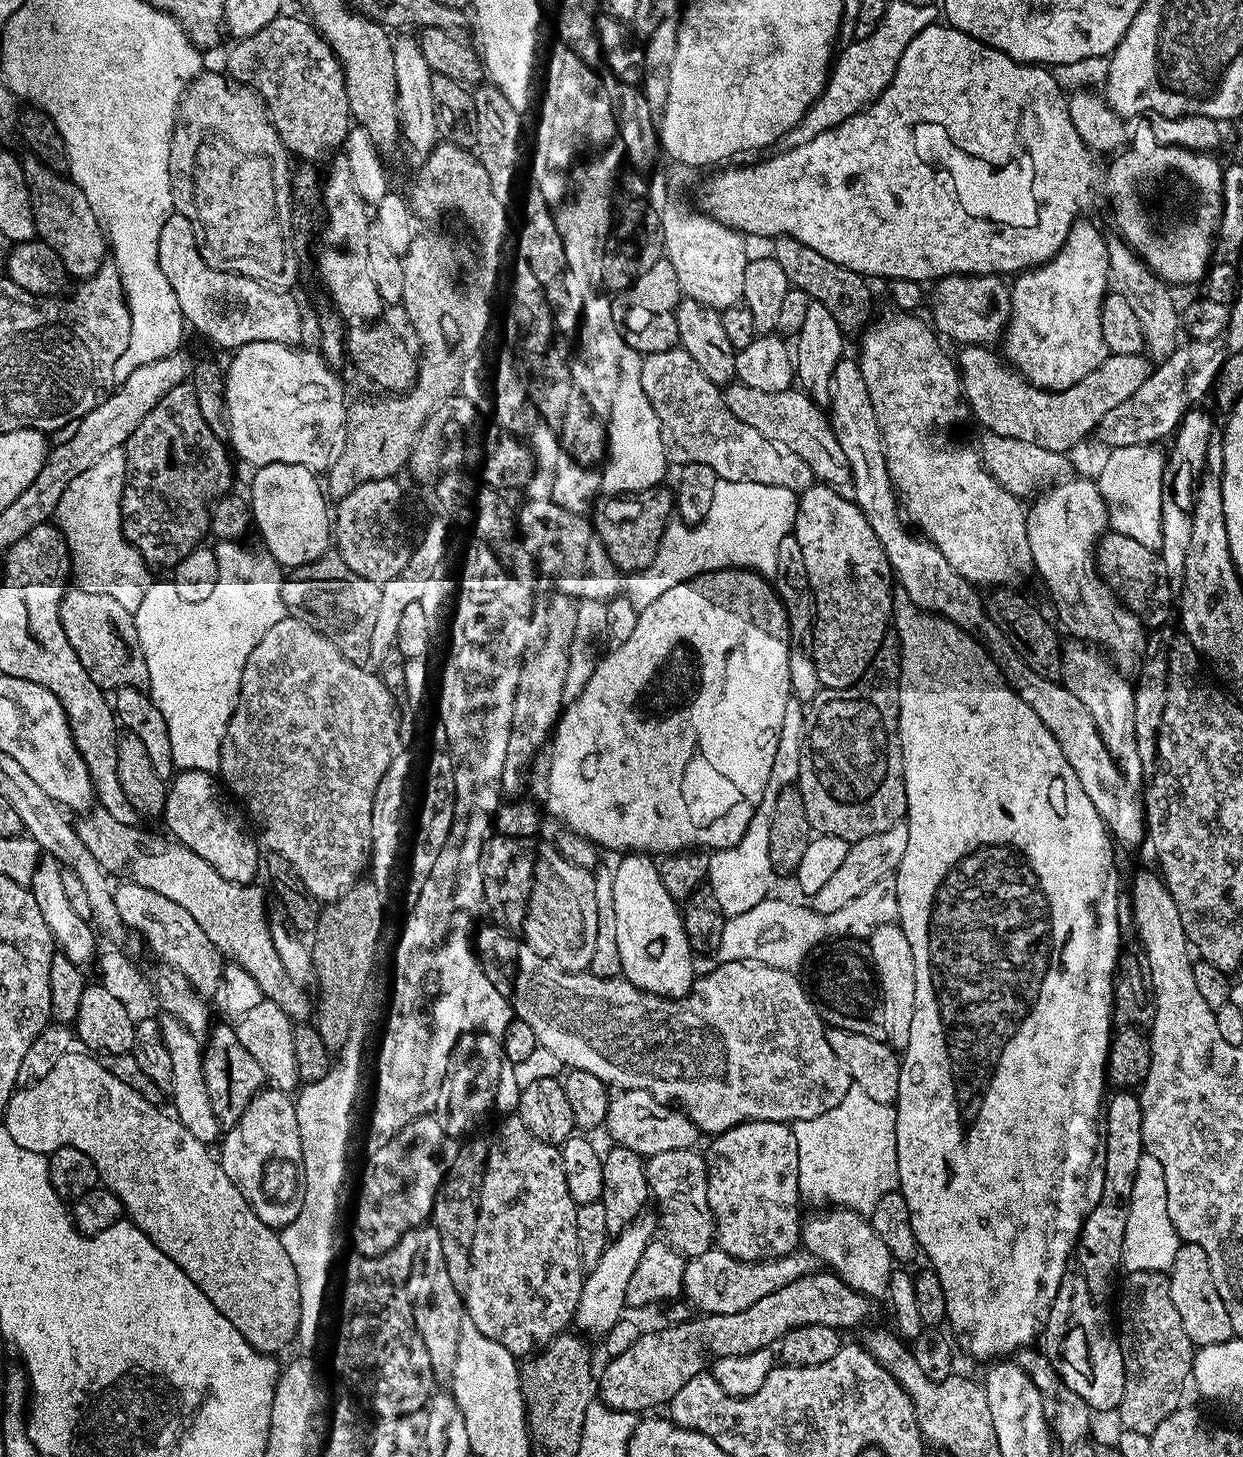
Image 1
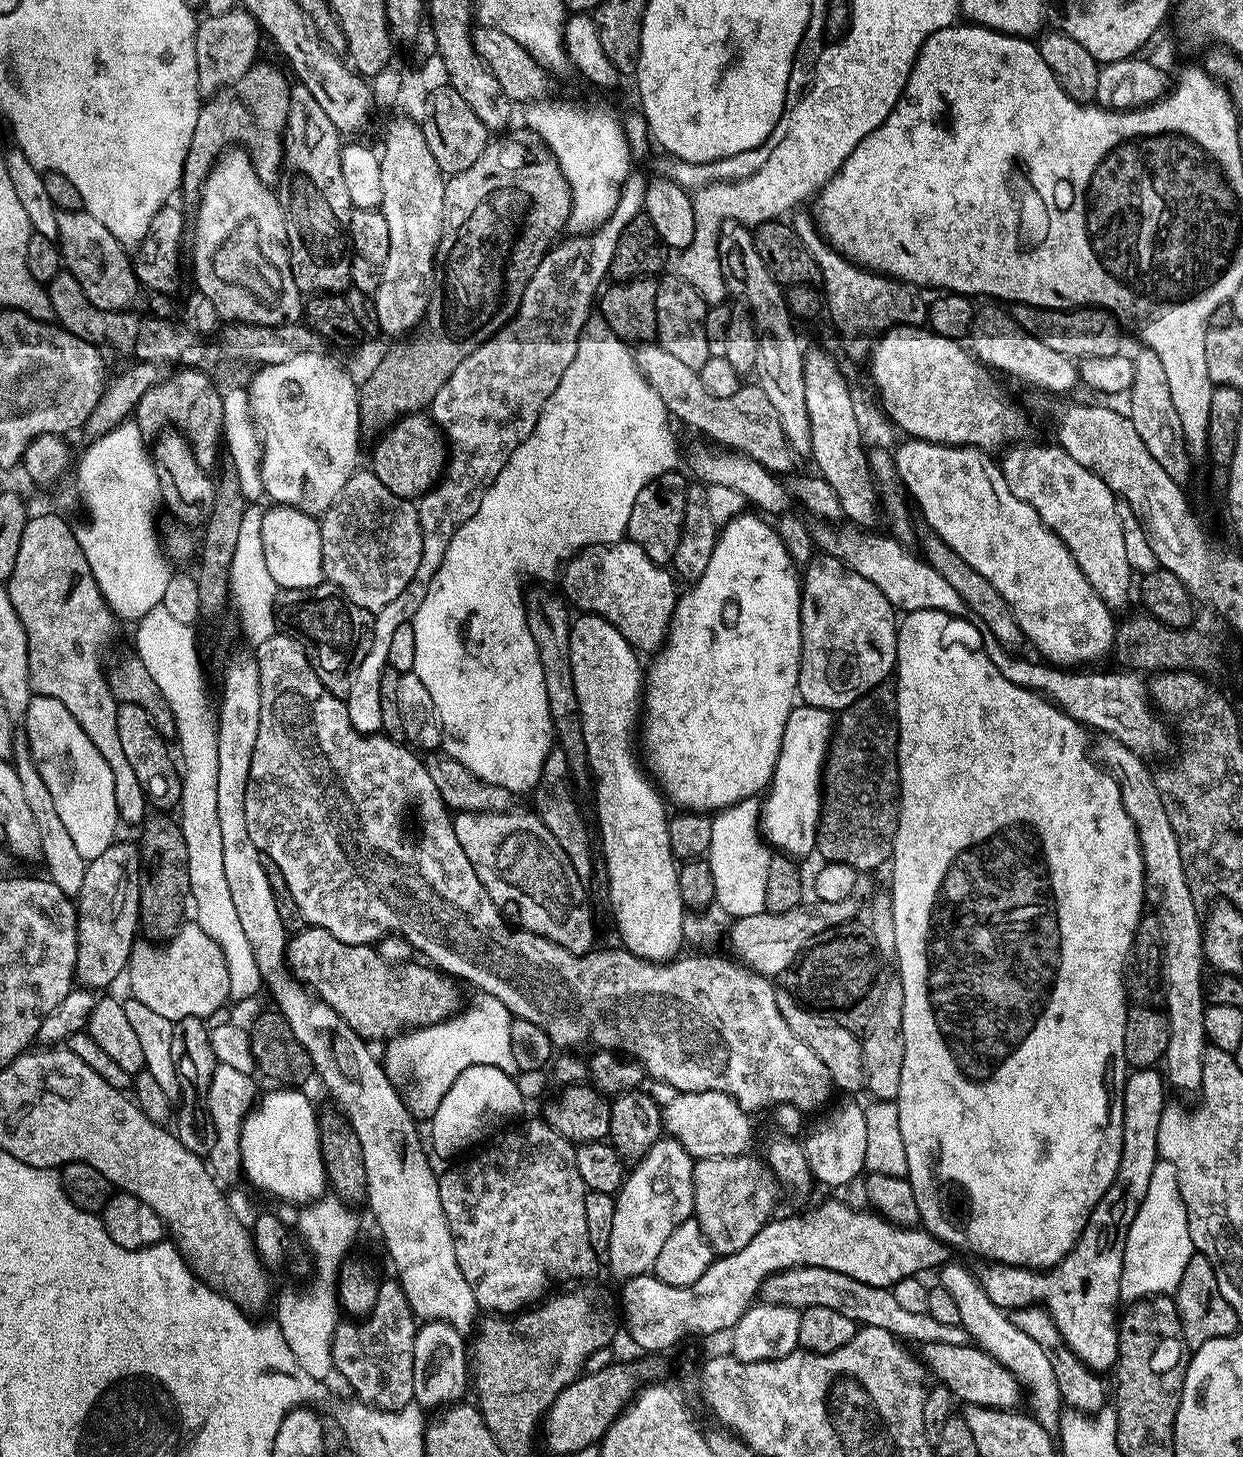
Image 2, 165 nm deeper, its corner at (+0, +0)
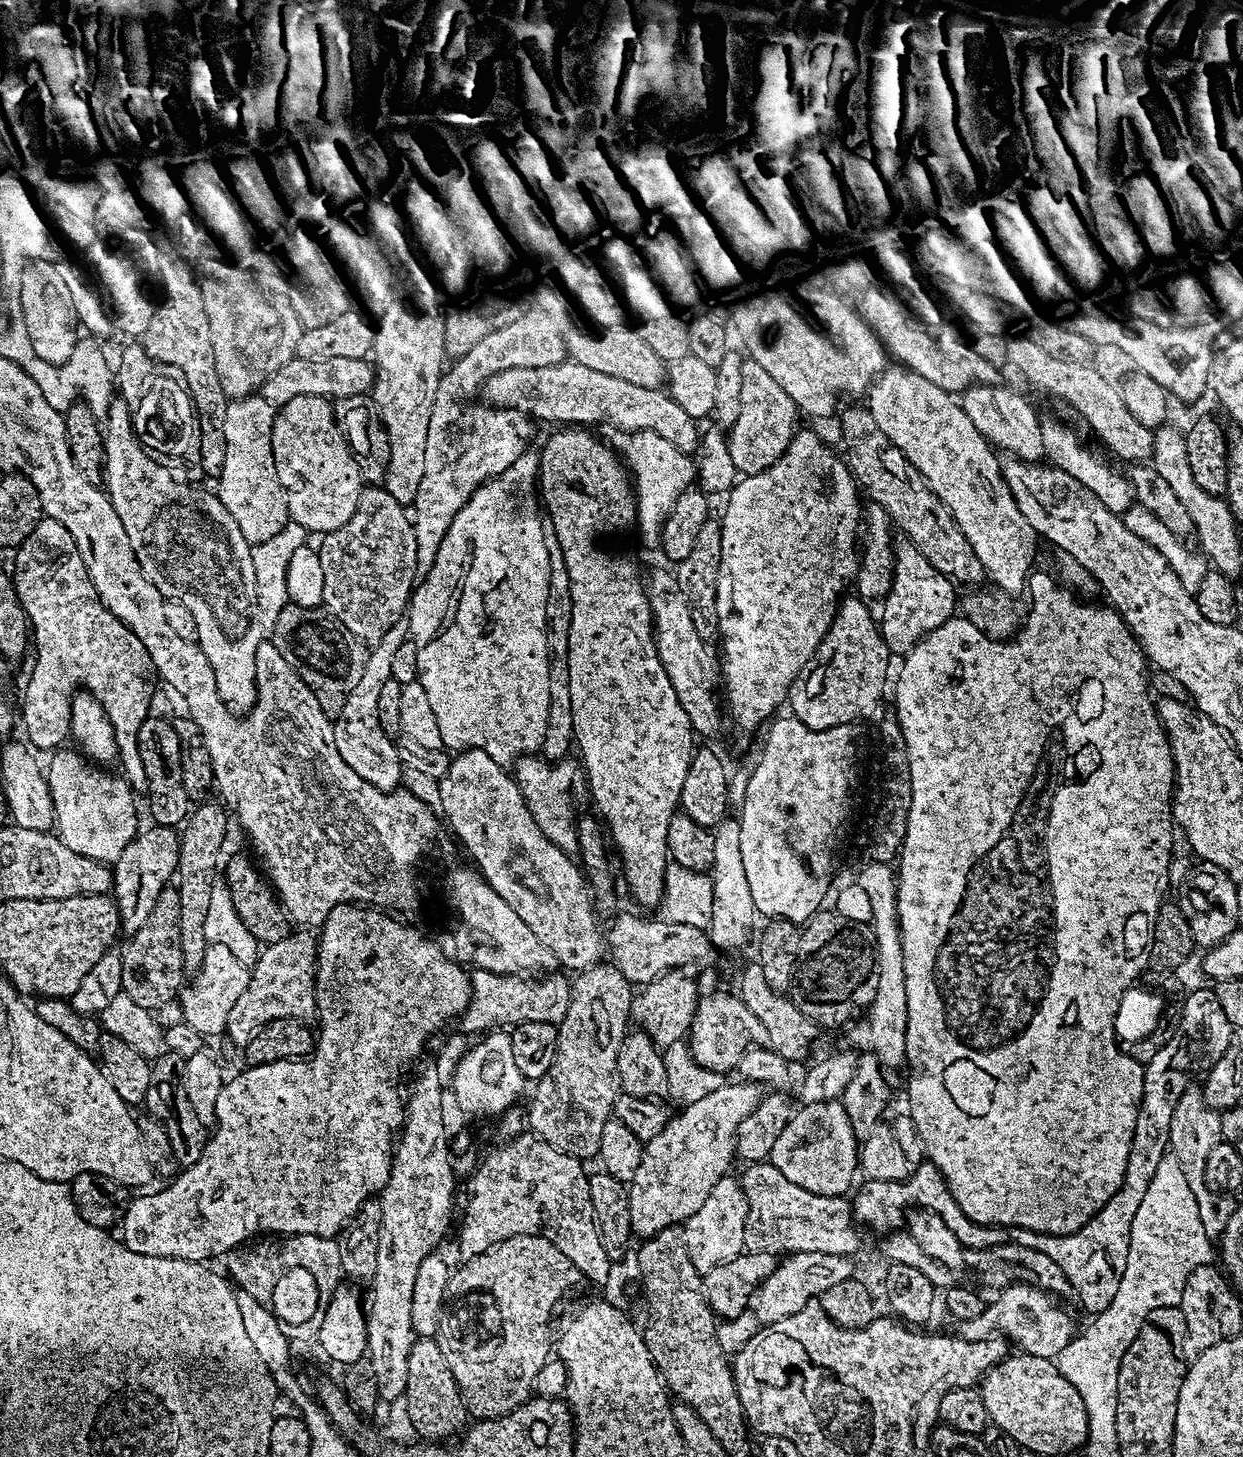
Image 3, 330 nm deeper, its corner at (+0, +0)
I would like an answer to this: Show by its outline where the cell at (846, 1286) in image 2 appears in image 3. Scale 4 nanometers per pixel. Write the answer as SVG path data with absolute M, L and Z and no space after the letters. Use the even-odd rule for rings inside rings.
M1017 1282L1008 1285L994 1302L989 1301L985 1305L978 1318L959 1321L955 1325L955 1335L970 1342L993 1340L999 1336L1023 1355L1053 1361L1076 1335L1073 1320L1042 1289Z

